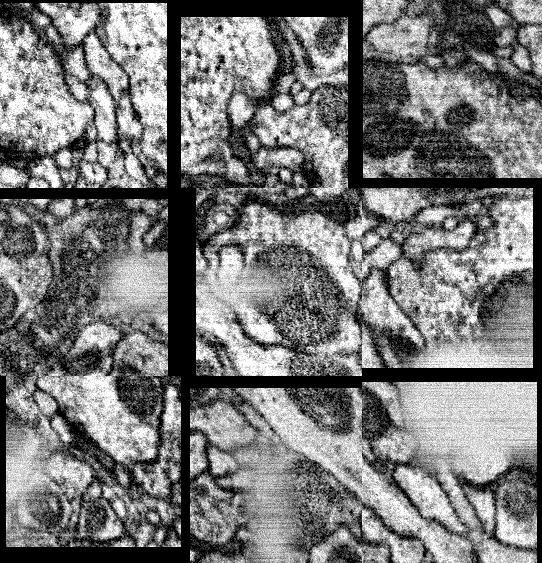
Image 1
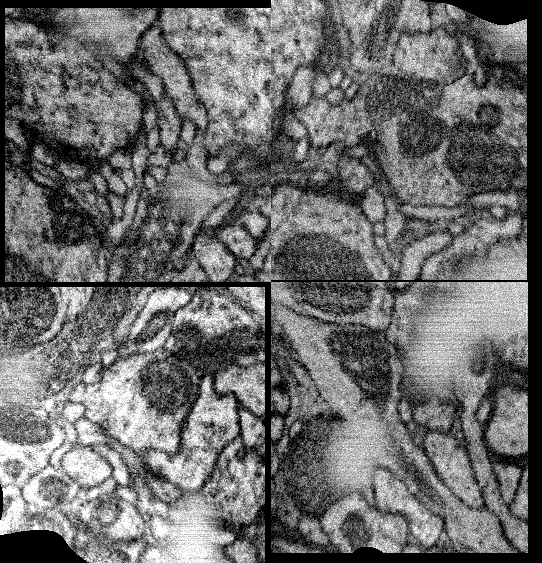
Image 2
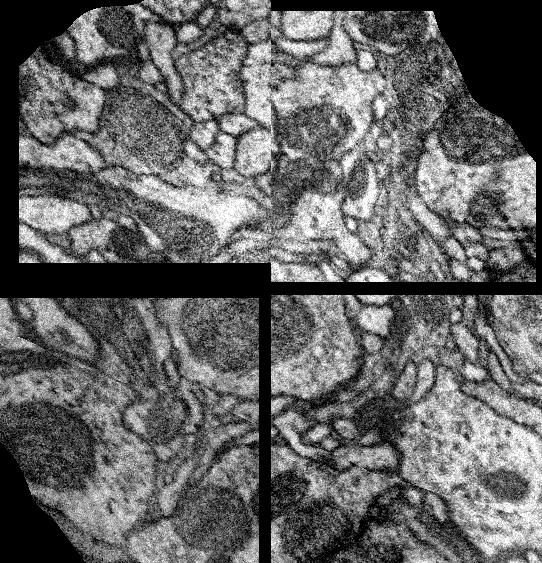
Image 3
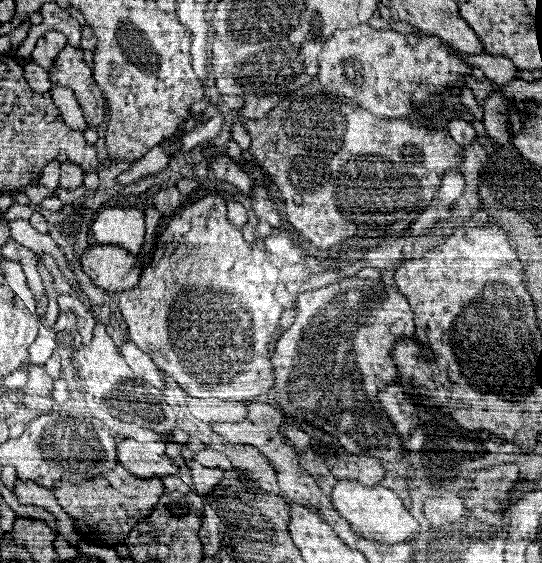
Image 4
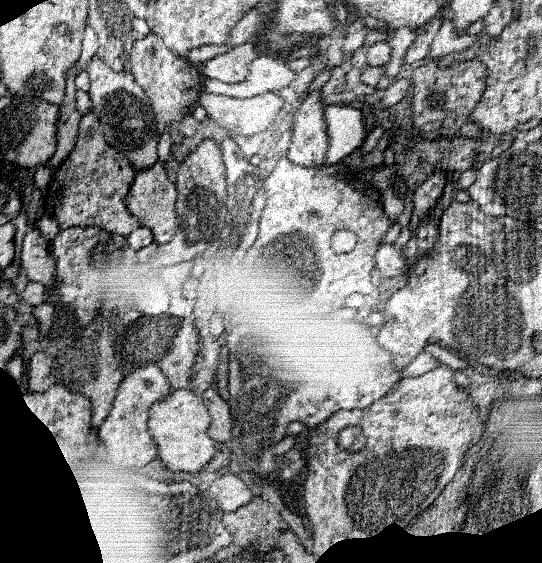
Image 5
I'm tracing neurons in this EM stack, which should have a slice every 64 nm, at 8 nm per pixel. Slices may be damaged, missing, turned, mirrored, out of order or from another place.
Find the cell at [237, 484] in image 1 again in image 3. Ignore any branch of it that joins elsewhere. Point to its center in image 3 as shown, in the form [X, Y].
[201, 135]

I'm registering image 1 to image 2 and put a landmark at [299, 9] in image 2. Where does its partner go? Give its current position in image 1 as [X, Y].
[231, 26]

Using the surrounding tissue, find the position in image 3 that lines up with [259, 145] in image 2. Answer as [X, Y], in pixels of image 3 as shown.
[408, 402]

